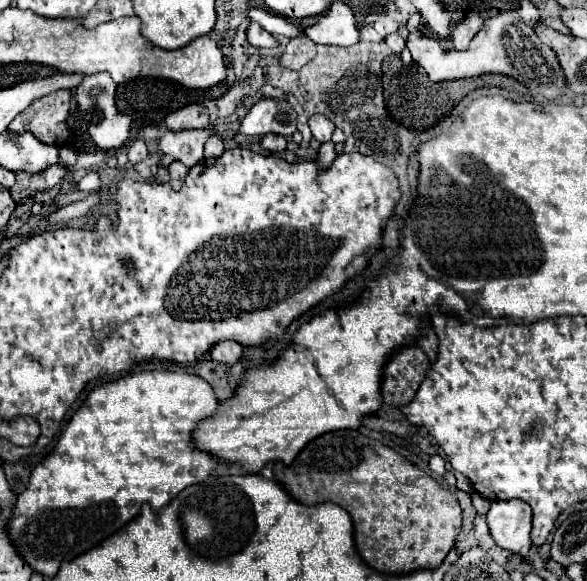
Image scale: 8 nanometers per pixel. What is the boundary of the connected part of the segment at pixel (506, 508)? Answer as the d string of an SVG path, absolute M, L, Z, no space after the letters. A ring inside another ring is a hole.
M524 500L492 502L488 510L488 528L500 548L520 554L525 562L529 562L532 510Z

